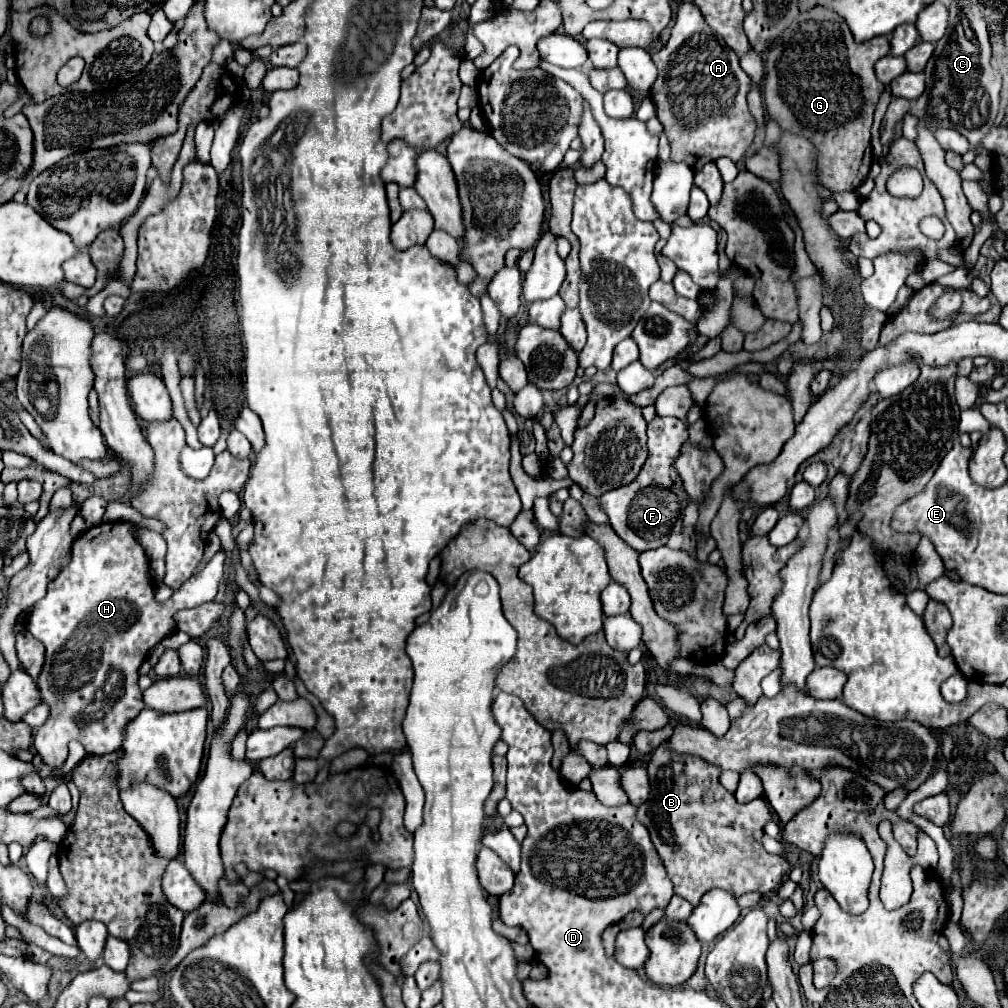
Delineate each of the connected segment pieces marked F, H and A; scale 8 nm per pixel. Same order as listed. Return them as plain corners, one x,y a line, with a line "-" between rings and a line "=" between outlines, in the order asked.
657,415
647,429
649,437
649,457
637,475
637,479
625,487
607,491
605,495
599,497
601,509
609,515
613,531
627,543
631,545
637,553
643,553
647,549
655,549
661,545
667,545
669,535
673,529
679,529
681,523
681,511
687,505
687,493
683,489
677,489
669,469
679,457
679,451
683,443
689,439
689,431
685,421
677,417
661,417
=
131,521
101,523
99,527
91,527
85,535
77,537
73,543
71,563
49,583
47,595
35,603
35,611
27,623
27,629
47,649
45,665
39,675
39,691
43,703
47,703
51,709
49,719
35,729
33,745
43,763
55,775
59,775
59,769
67,759
67,745
71,739
77,739
87,753
95,755
105,755
119,747
123,723
139,715
139,711
145,707
141,689
137,685
141,661
145,661
147,653
173,631
175,613
213,601
217,595
217,585
223,577
225,555
219,551
199,575
184,582
165,603
155,601
155,585
149,575
149,559
135,537
137,529
139,525
=
689,1
679,3
671,37
661,51
653,53
653,63
659,69
659,77
651,89
651,99
655,101
657,119
663,123
663,131
671,143
671,159
687,163
693,171
701,171
705,163
715,161
719,157
729,157
733,161
739,161
747,153
755,137
755,119
747,107
751,77
741,69
735,51
731,51
715,31
711,31
711,27
705,23
695,3

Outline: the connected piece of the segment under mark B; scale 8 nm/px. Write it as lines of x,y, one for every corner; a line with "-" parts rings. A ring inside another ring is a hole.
661,743
649,763
647,763
647,773
649,773
649,783
651,783
651,793
649,799
637,809
637,819
649,829
651,841
659,853
659,857
665,863
665,869
669,873
669,879
675,885
675,895
683,897
689,901
693,907
697,907
699,899
709,891
709,889
723,889
731,891
733,895
743,895
749,891
757,891
761,895
769,895
775,891
787,871
791,869
789,861
779,855
769,855
763,845
763,827
771,819
769,807
765,799
755,799
745,805
737,803
735,795
729,793
721,783
719,783
719,769
713,765
707,765
703,759
695,755
681,755
673,753
667,749
667,743

